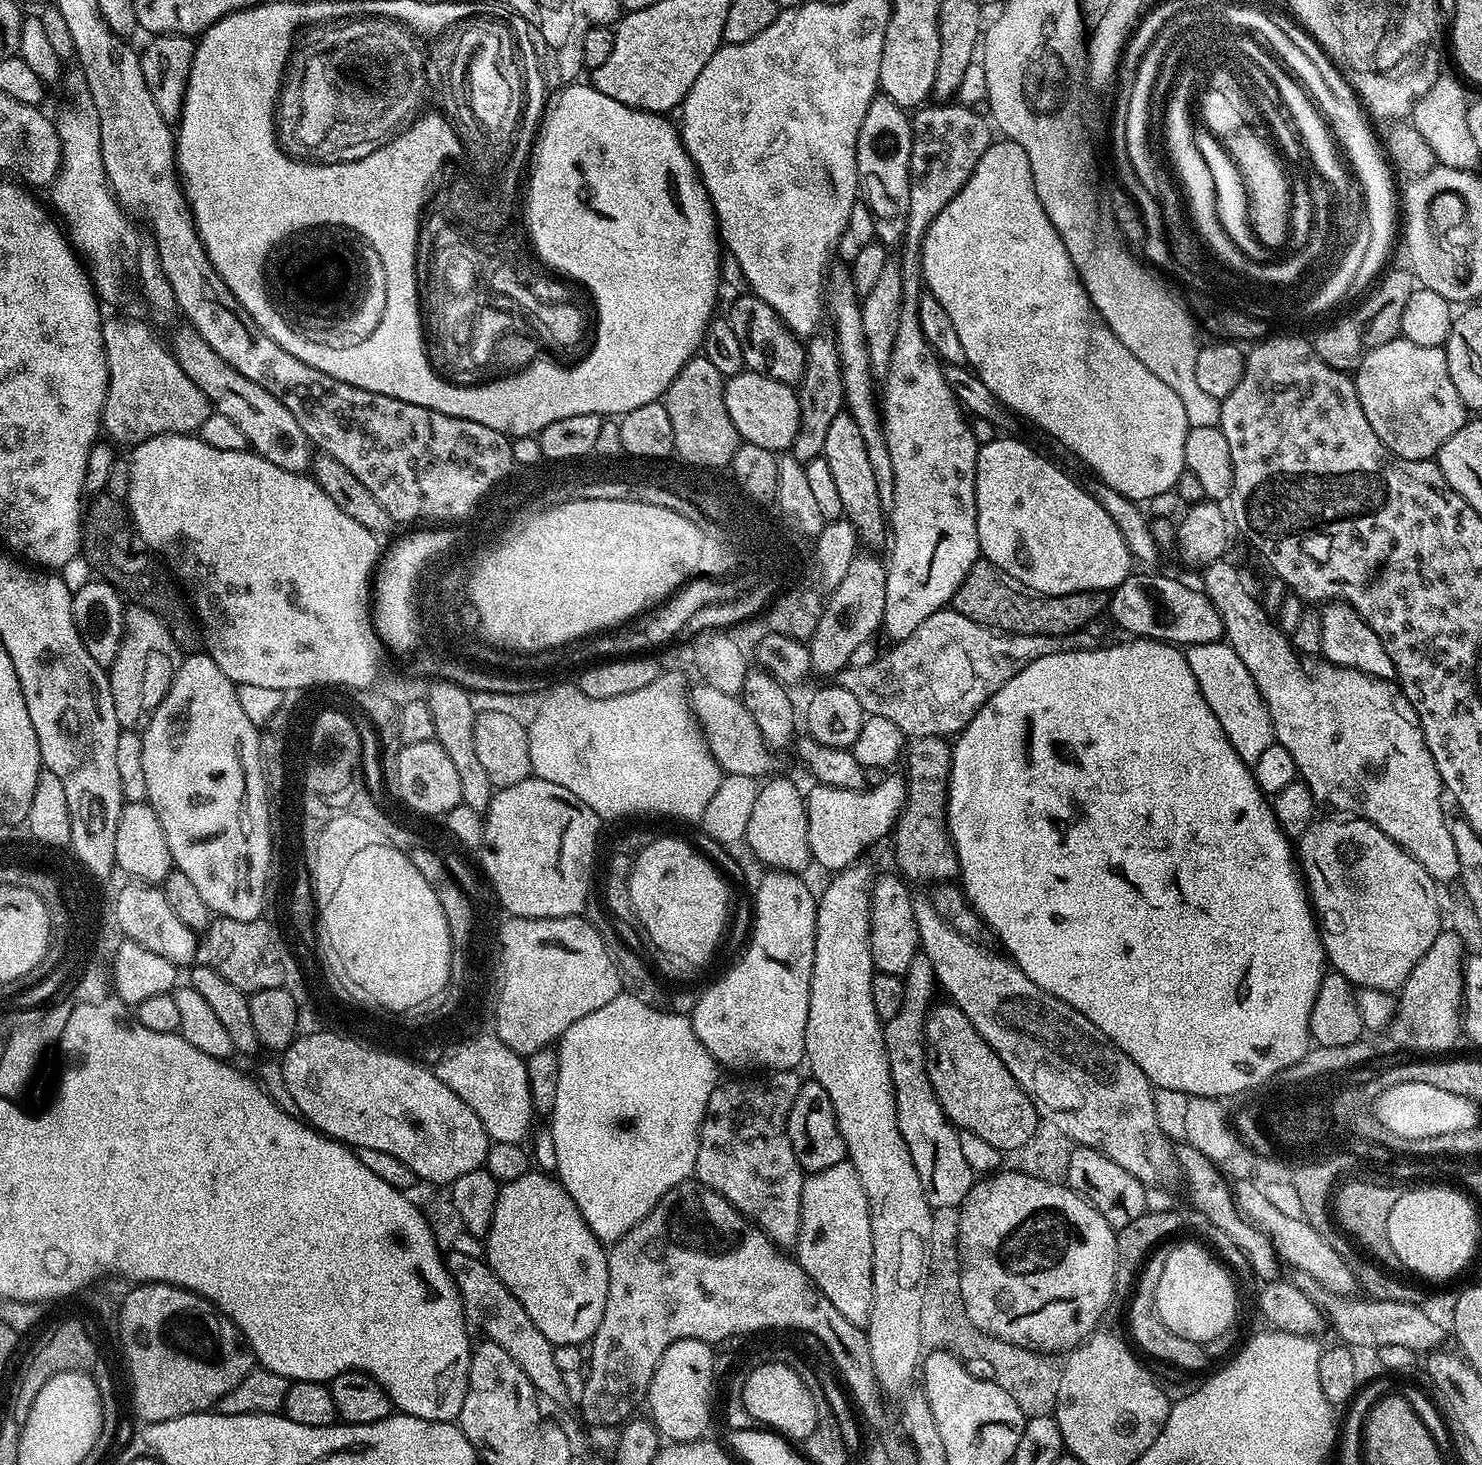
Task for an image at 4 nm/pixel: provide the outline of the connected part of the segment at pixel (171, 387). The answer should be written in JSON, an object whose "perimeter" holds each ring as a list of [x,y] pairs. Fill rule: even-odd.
{"perimeter":[[[112,316],[104,320],[104,353],[108,363],[108,393],[104,399],[102,432],[113,445],[135,446],[167,432],[195,433],[214,410],[208,399],[178,366],[175,357],[156,341],[140,320]]]}

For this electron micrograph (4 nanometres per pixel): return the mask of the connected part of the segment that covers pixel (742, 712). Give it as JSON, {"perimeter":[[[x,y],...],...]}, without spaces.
{"perimeter":[[[700,682],[690,692],[692,715],[696,717],[704,734],[704,741],[712,751],[712,757],[720,764],[721,773],[733,776],[742,774],[753,778],[764,778],[772,768],[773,749],[762,738],[762,730],[758,730],[758,722],[746,710],[743,699],[739,695],[731,696],[722,690],[714,690],[714,686]]]}

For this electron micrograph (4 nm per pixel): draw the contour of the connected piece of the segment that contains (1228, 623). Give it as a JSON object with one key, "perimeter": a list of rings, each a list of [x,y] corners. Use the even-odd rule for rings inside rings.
{"perimeter":[[[1227,559],[1215,560],[1213,564],[1209,564],[1203,569],[1204,584],[1202,583],[1202,590],[1210,598],[1210,602],[1214,602],[1214,610],[1218,610],[1218,614],[1222,614],[1224,640],[1232,647],[1234,654],[1238,654],[1238,658],[1242,658],[1242,663],[1246,665],[1246,670],[1250,670],[1258,690],[1270,710],[1270,718],[1274,722],[1276,743],[1286,746],[1286,750],[1290,750],[1290,758],[1294,758],[1294,766],[1297,773],[1302,777],[1304,783],[1308,785],[1308,789],[1312,791],[1316,801],[1321,805],[1329,804],[1330,807],[1337,808],[1340,811],[1337,813],[1351,814],[1353,817],[1369,820],[1374,826],[1378,826],[1378,830],[1385,832],[1402,851],[1410,854],[1410,858],[1414,858],[1414,862],[1418,862],[1418,866],[1422,866],[1422,870],[1426,870],[1426,874],[1430,874],[1430,878],[1435,880],[1437,885],[1444,886],[1444,884],[1450,883],[1451,880],[1453,882],[1459,881],[1458,846],[1454,846],[1450,820],[1444,817],[1444,804],[1440,801],[1442,785],[1438,774],[1438,766],[1426,746],[1426,738],[1422,734],[1422,726],[1418,722],[1418,714],[1414,714],[1414,706],[1410,706],[1410,702],[1404,697],[1404,692],[1399,684],[1392,680],[1379,680],[1373,676],[1366,675],[1365,672],[1359,672],[1353,668],[1343,668],[1337,664],[1327,662],[1307,664],[1309,661],[1293,648],[1291,639],[1281,630],[1279,623],[1273,617],[1271,620],[1264,613],[1263,606],[1252,597],[1251,592],[1244,585],[1243,578],[1240,577],[1239,570],[1228,563]]]}

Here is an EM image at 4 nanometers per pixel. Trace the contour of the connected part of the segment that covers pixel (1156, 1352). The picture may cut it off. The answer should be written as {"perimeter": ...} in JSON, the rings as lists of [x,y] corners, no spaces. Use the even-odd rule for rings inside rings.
{"perimeter":[[[1157,1247],[1143,1265],[1142,1271],[1135,1281],[1134,1291],[1130,1296],[1132,1305],[1129,1306],[1128,1312],[1126,1308],[1126,1326],[1128,1322],[1128,1328],[1132,1331],[1133,1341],[1131,1340],[1131,1343],[1145,1357],[1147,1357],[1146,1355],[1153,1356],[1154,1359],[1161,1360],[1164,1364],[1173,1364],[1174,1367],[1181,1368],[1184,1372],[1200,1372],[1208,1364],[1208,1356],[1204,1353],[1206,1351],[1205,1345],[1194,1342],[1190,1338],[1182,1338],[1178,1334],[1174,1334],[1165,1326],[1162,1318],[1158,1318],[1158,1314],[1156,1313],[1158,1278],[1162,1278],[1162,1266],[1166,1262],[1168,1253],[1169,1249],[1167,1247]]]}

